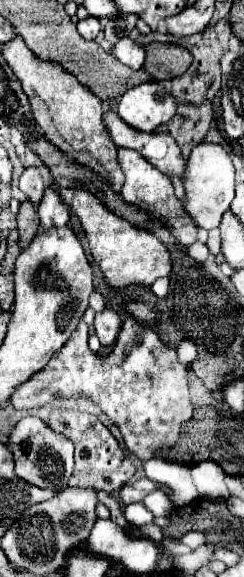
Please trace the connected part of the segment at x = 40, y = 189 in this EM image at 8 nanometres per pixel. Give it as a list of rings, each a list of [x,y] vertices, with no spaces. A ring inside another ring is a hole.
[[[27,168],[21,178],[19,178],[19,188],[21,192],[27,194],[27,198],[39,206],[41,198],[43,198],[43,192],[45,192],[45,184],[43,184],[43,178],[41,178],[41,170],[39,168]]]

